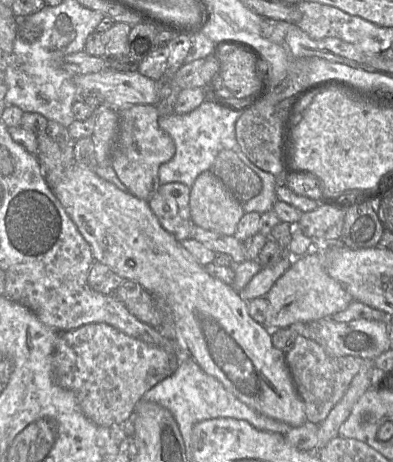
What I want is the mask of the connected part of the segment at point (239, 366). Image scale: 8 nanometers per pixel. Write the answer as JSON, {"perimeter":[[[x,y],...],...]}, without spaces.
{"perimeter":[[[73,163],[67,170],[65,176],[58,182],[58,184],[51,188],[54,195],[57,197],[69,217],[72,219],[77,229],[83,236],[83,238],[89,244],[94,260],[101,262],[102,264],[108,266],[114,273],[119,275],[124,280],[132,280],[138,282],[143,288],[145,288],[154,297],[163,298],[171,307],[175,329],[177,331],[177,341],[178,346],[179,341],[181,341],[190,357],[195,360],[195,362],[203,369],[207,374],[215,377],[220,381],[223,386],[236,396],[240,401],[248,405],[250,408],[265,415],[269,418],[282,421],[293,427],[298,427],[303,425],[306,421],[306,414],[304,403],[297,393],[295,384],[293,382],[290,370],[286,363],[285,353],[281,352],[275,348],[271,340],[271,330],[267,329],[264,325],[257,323],[251,318],[248,312],[247,301],[242,297],[241,293],[237,292],[232,286],[229,286],[222,281],[212,277],[205,270],[204,266],[201,265],[182,245],[181,242],[176,240],[176,238],[166,231],[159,223],[157,217],[152,212],[148,201],[137,198],[136,196],[129,193],[129,191],[124,192],[118,189],[111,182],[98,176],[91,166],[80,165]]]}

